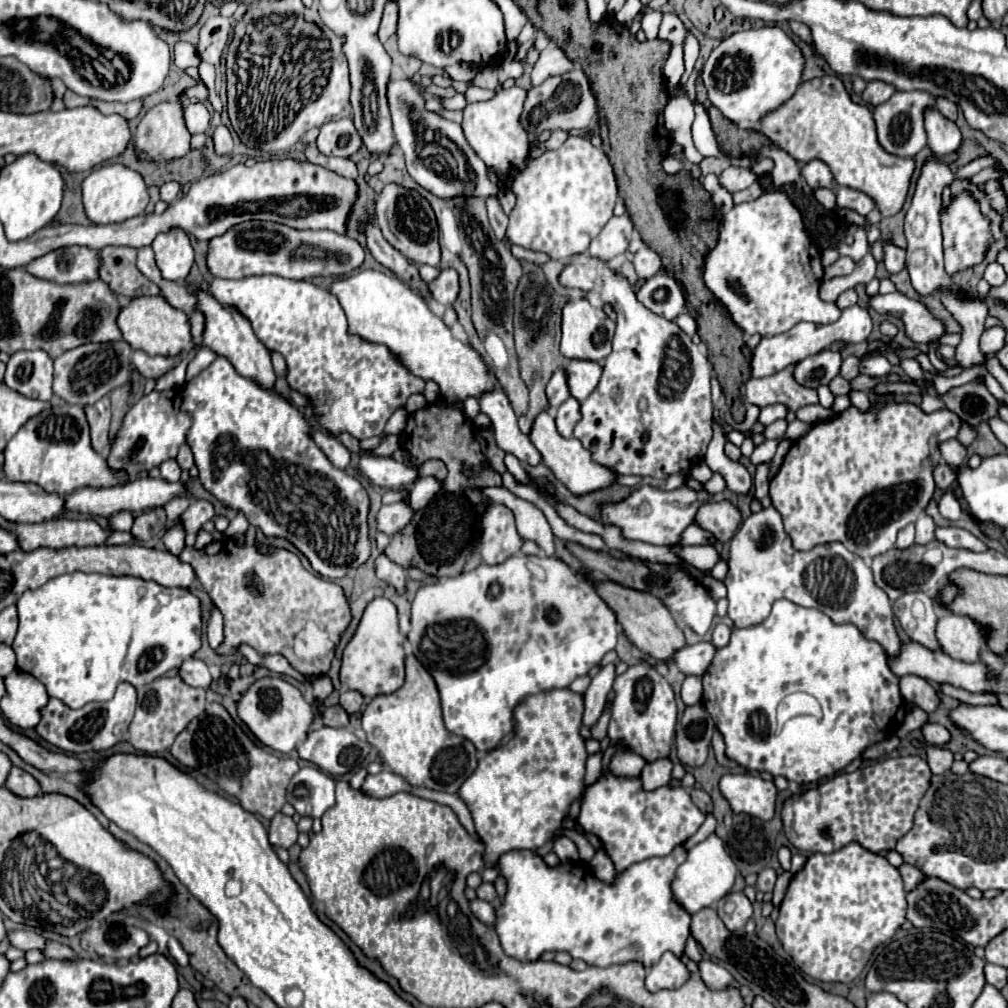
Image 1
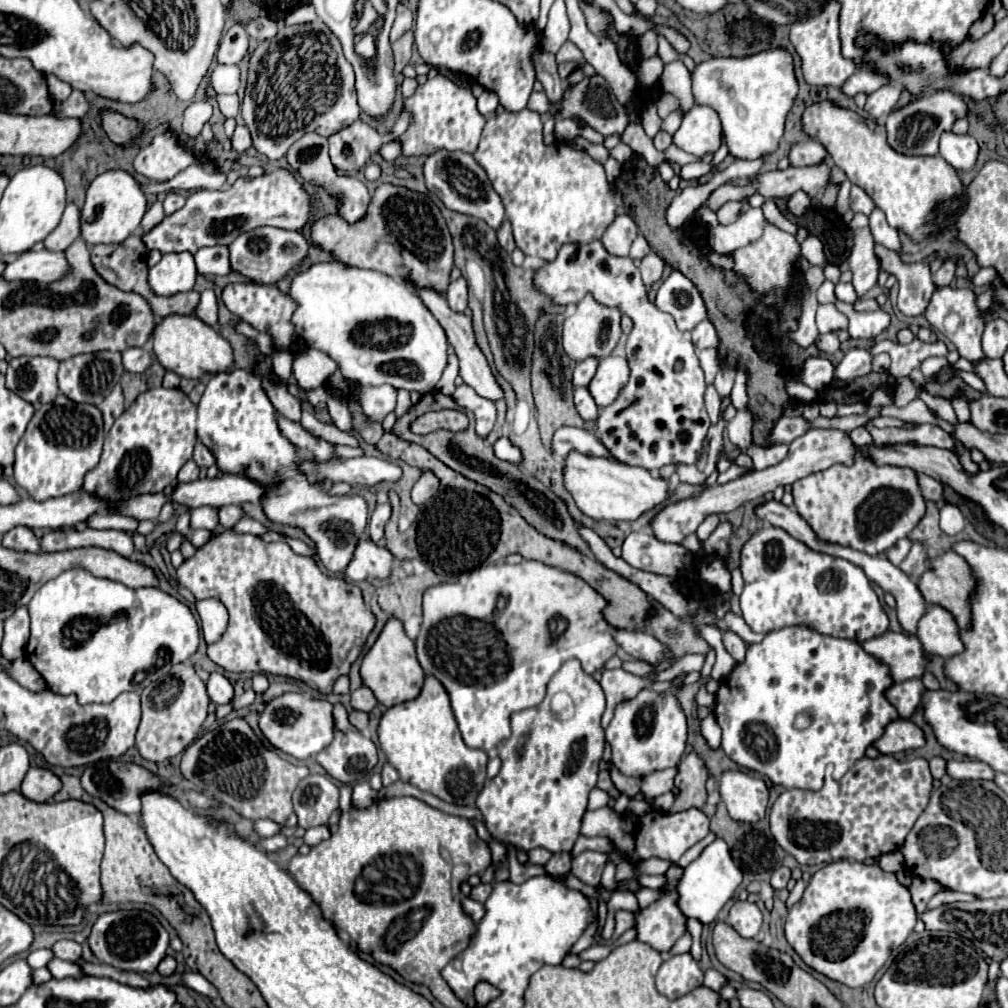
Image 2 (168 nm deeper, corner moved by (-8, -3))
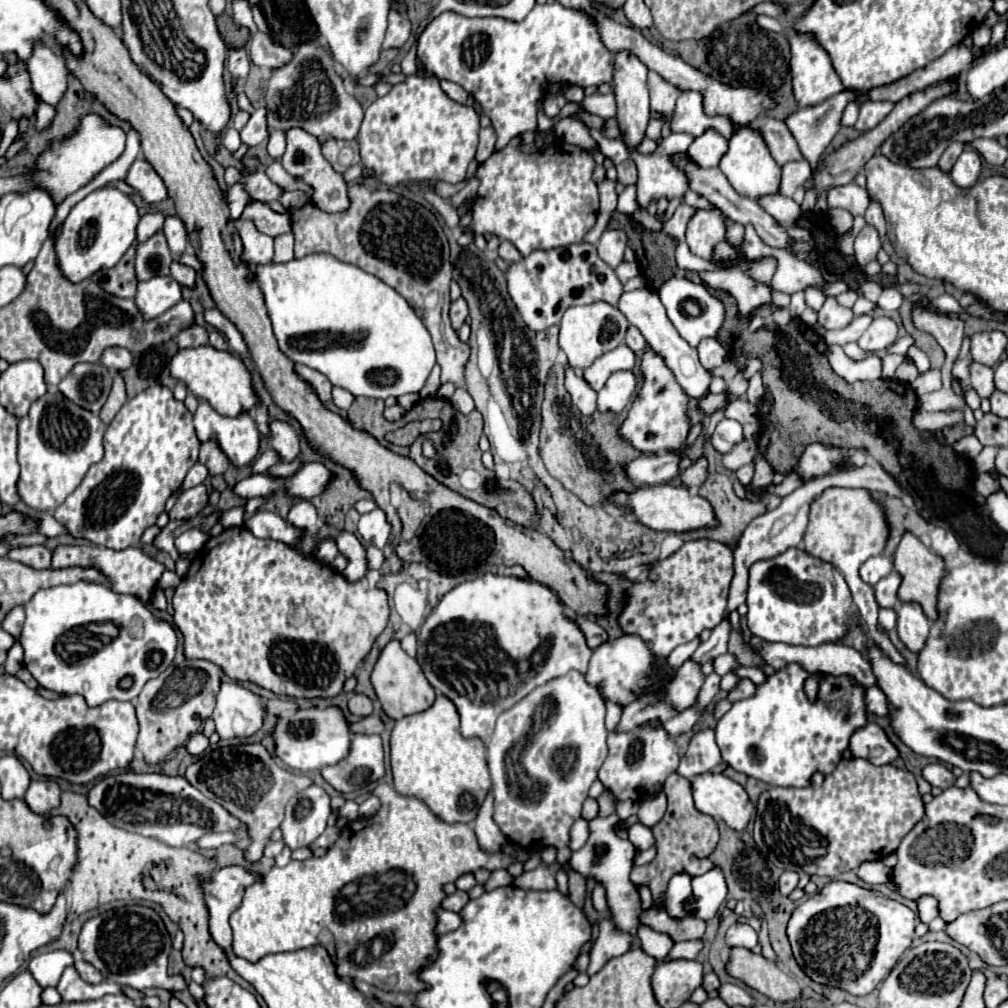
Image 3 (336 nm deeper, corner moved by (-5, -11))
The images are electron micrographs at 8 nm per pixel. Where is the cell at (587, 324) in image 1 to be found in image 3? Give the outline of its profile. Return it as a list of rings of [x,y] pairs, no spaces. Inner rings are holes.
[[[594,302],[584,306],[570,306],[560,322],[560,348],[568,358],[572,368],[588,368],[598,356],[616,348],[624,342],[624,334],[628,328],[628,320],[620,314],[618,308],[608,306],[606,302]]]

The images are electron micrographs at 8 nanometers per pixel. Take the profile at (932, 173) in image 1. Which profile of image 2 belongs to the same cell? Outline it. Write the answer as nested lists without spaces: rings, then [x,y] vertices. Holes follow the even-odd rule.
[[[937,286],[925,318],[929,320],[931,326],[935,326],[943,336],[947,336],[959,350],[959,354],[969,360],[971,364],[981,362],[983,350],[981,350],[981,334],[983,334],[983,316],[979,316],[977,306],[975,306],[975,294],[969,288],[951,288],[951,286]]]

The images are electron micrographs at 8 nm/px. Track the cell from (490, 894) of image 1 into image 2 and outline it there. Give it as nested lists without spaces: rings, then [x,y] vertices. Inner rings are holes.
[[[479,884],[479,886],[471,888],[469,898],[477,900],[477,902],[485,902],[489,898],[489,894],[491,894],[491,884]]]

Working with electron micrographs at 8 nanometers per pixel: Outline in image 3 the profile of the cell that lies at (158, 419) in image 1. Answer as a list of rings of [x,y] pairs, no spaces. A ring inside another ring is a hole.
[[[150,386],[132,400],[128,400],[116,418],[110,422],[104,434],[104,458],[102,462],[90,466],[80,486],[56,508],[54,518],[62,522],[74,538],[86,538],[96,546],[108,546],[122,550],[128,546],[138,546],[144,528],[156,522],[156,516],[164,512],[168,496],[182,486],[186,472],[198,462],[200,440],[196,438],[192,414],[172,396],[166,386]]]

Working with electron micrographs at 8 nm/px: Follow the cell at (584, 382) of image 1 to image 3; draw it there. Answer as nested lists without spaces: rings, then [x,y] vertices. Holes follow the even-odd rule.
[[[630,370],[614,372],[604,388],[598,392],[598,410],[600,412],[622,412],[636,388],[636,376]]]

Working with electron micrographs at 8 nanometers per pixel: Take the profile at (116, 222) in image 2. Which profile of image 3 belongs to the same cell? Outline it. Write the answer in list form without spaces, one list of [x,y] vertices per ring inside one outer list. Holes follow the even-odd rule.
[[[98,188],[78,202],[64,220],[62,234],[56,242],[56,256],[64,276],[72,282],[80,282],[92,276],[96,270],[112,268],[126,254],[136,240],[136,224],[140,220],[138,208],[130,196],[116,188]]]

